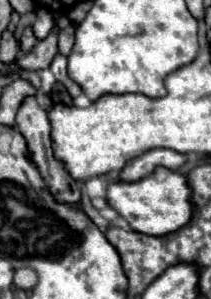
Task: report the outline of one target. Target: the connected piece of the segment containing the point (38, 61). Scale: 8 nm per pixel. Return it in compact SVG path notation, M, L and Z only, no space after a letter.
M53 26L49 36L43 40L37 40L37 44L31 48L31 52L17 56L17 64L21 68L27 68L27 70L47 68L51 64L53 56L59 52L57 50L57 34L59 34L59 28Z

